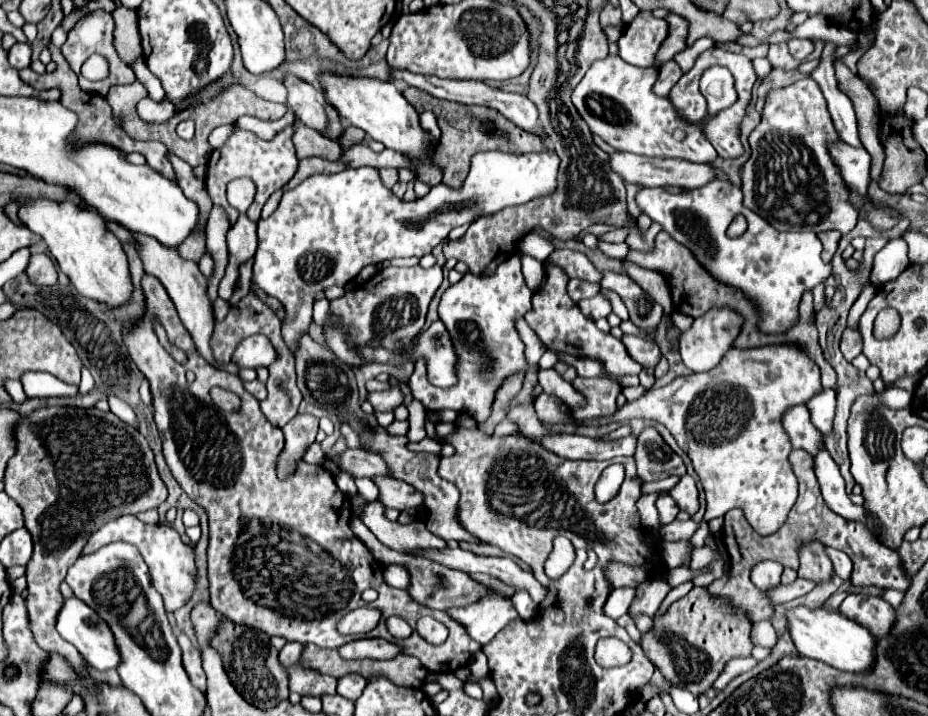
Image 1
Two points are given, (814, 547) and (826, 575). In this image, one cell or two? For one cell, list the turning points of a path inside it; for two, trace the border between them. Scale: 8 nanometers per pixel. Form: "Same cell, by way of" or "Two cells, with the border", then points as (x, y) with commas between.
Same cell, by way of (825, 568)

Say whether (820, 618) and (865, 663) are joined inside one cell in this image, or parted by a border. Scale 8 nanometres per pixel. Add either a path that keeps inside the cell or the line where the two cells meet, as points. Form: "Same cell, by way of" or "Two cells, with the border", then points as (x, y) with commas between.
Same cell, by way of (839, 647)

